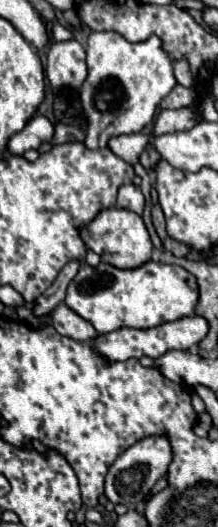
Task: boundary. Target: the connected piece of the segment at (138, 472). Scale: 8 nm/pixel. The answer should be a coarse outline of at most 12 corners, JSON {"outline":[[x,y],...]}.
{"outline":[[165,436],[127,448],[109,468],[105,496],[137,504],[165,476]]}

